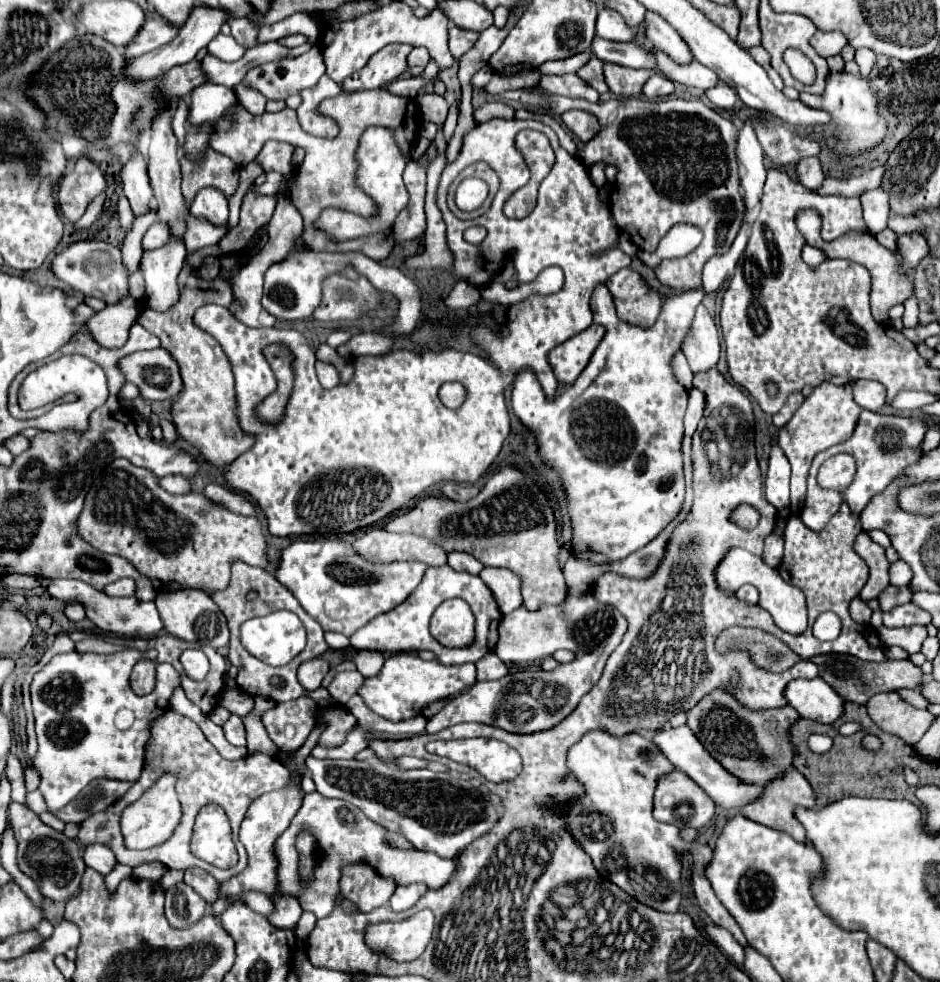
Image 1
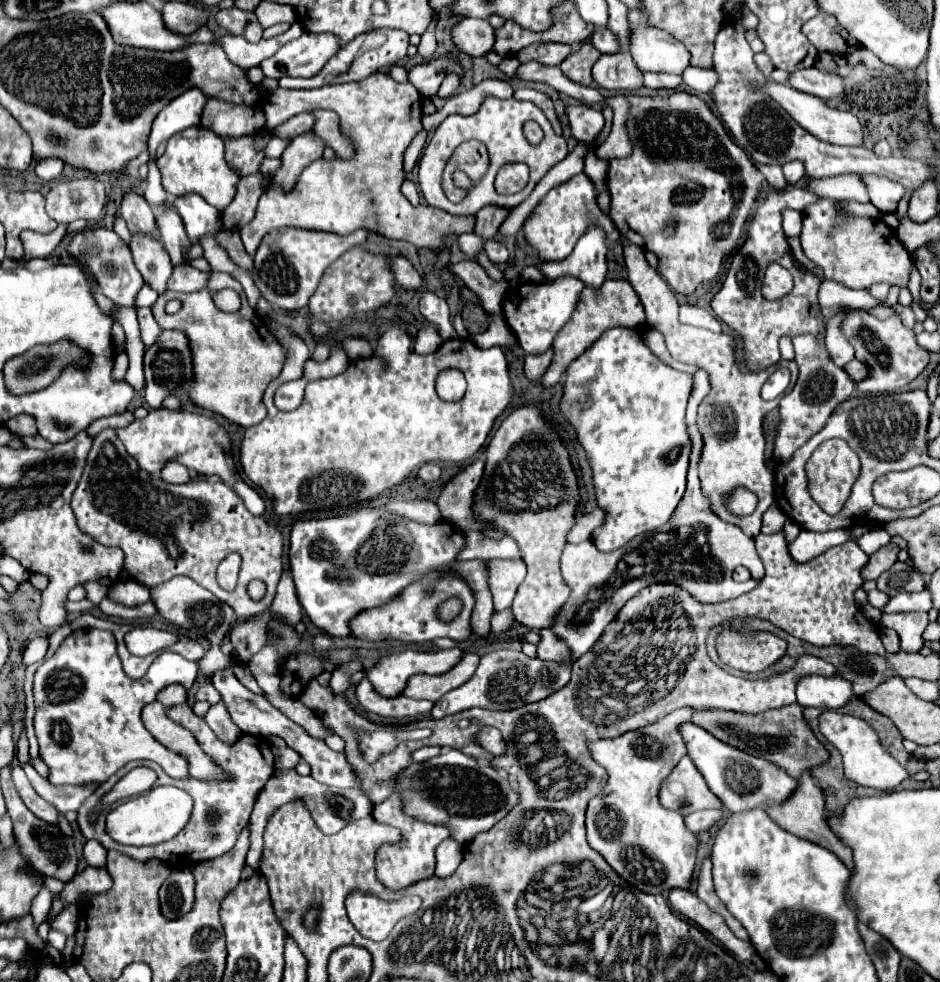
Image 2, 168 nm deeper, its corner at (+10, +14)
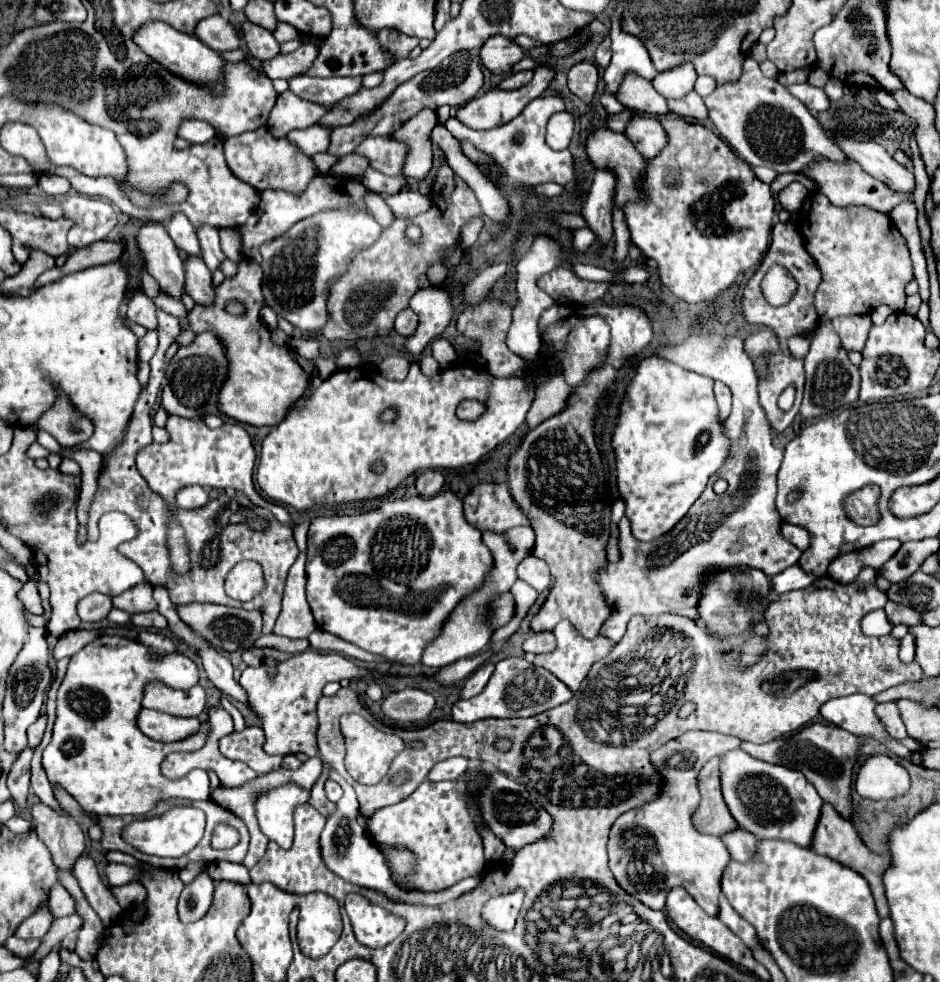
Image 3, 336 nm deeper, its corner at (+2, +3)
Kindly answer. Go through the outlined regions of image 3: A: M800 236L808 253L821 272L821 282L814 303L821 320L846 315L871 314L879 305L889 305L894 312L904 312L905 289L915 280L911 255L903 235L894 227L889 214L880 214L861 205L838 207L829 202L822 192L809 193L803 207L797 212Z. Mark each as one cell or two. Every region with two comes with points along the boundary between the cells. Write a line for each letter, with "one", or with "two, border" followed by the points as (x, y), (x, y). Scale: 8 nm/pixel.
A: one

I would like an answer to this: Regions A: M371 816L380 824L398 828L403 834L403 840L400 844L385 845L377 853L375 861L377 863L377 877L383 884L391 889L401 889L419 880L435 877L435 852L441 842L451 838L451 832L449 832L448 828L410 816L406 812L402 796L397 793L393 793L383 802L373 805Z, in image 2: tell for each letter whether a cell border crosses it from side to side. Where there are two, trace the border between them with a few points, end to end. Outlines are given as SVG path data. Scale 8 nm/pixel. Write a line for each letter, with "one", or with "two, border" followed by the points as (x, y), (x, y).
A: one

